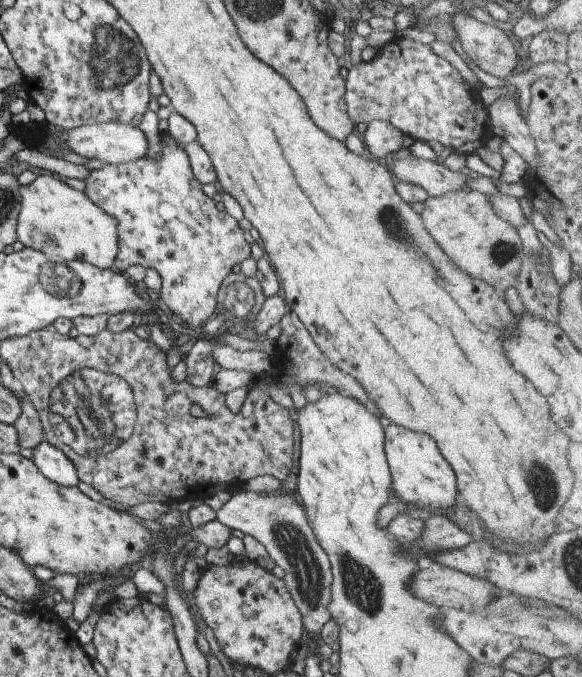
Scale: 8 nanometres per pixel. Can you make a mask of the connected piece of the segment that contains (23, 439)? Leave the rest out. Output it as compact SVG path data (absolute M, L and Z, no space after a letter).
M15 392L14 394L21 404L21 413L12 425L17 434L17 443L20 448L34 448L44 439L38 414L25 393Z

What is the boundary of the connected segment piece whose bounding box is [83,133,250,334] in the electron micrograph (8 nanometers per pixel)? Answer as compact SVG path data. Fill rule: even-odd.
M167 133L161 134L159 145L161 155L156 161L143 156L133 162L105 164L91 170L83 180L84 194L99 210L115 218L117 253L113 266L120 272L134 264L152 269L161 280L156 297L160 297L171 313L185 322L189 332L199 334L204 322L218 315L215 300L221 280L232 272L233 266L250 256L250 246L243 239L238 222L225 211L219 212L212 198L203 194L202 185L193 177L182 146L177 145Z

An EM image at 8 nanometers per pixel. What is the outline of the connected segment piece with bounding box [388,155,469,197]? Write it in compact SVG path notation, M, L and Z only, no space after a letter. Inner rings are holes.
M412 155L390 162L388 167L400 182L419 186L428 196L439 197L453 190L469 189L465 186L468 177L463 171L451 172L440 163Z

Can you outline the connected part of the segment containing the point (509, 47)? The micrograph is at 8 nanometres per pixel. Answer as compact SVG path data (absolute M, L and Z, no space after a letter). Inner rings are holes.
M455 13L449 20L453 24L461 50L477 68L496 78L506 78L515 69L518 62L515 44L505 27L483 24L463 13Z

